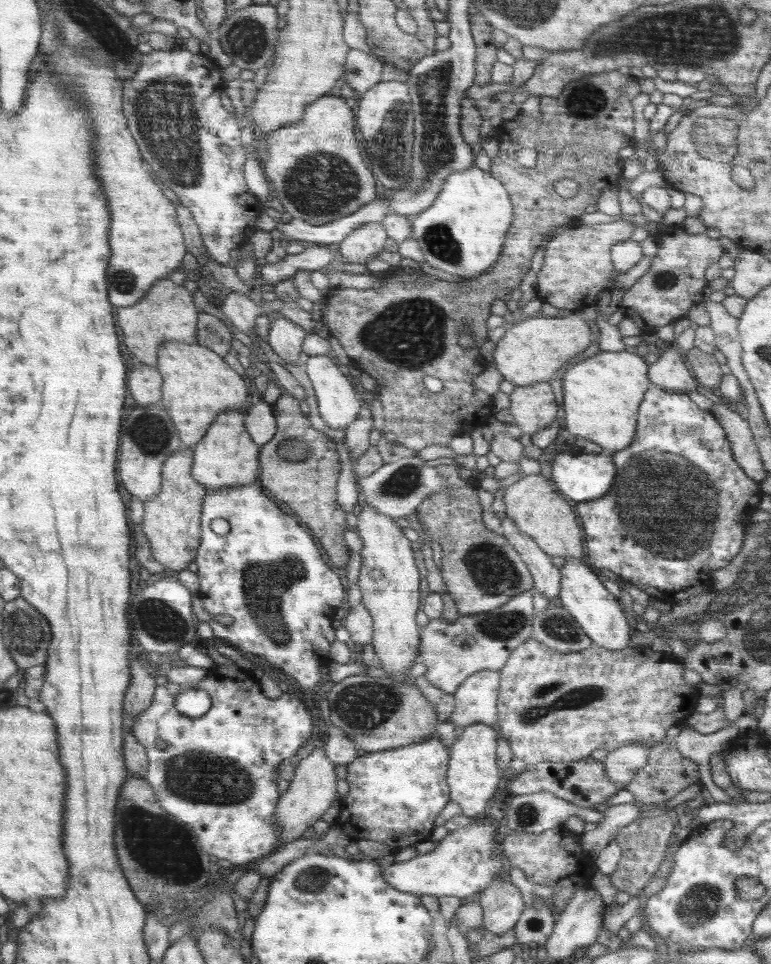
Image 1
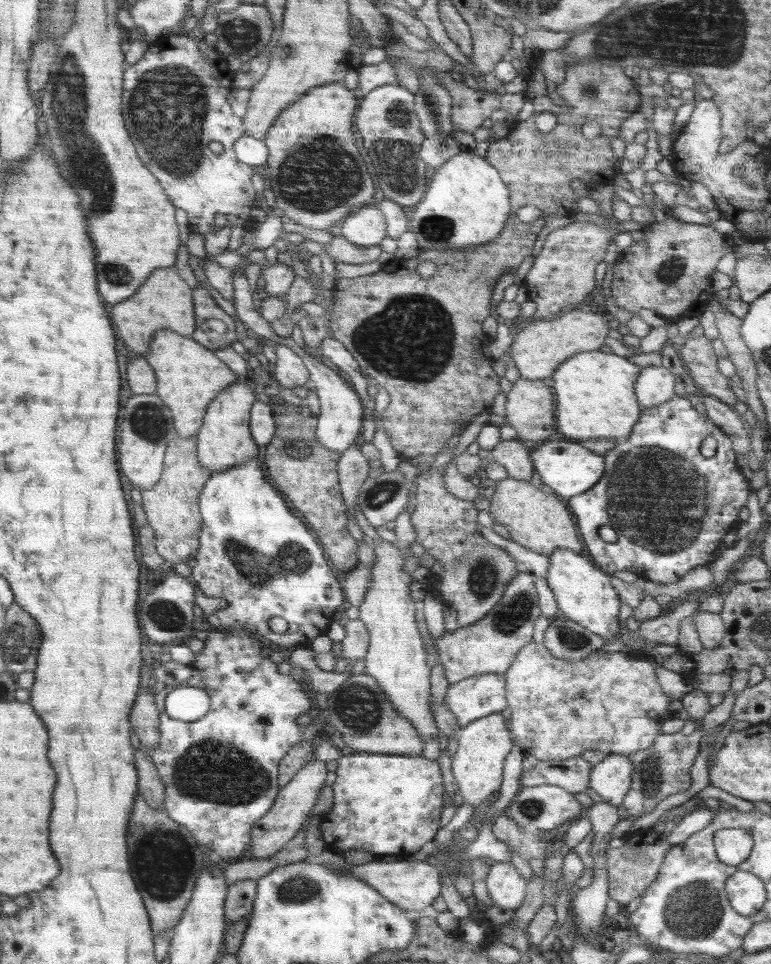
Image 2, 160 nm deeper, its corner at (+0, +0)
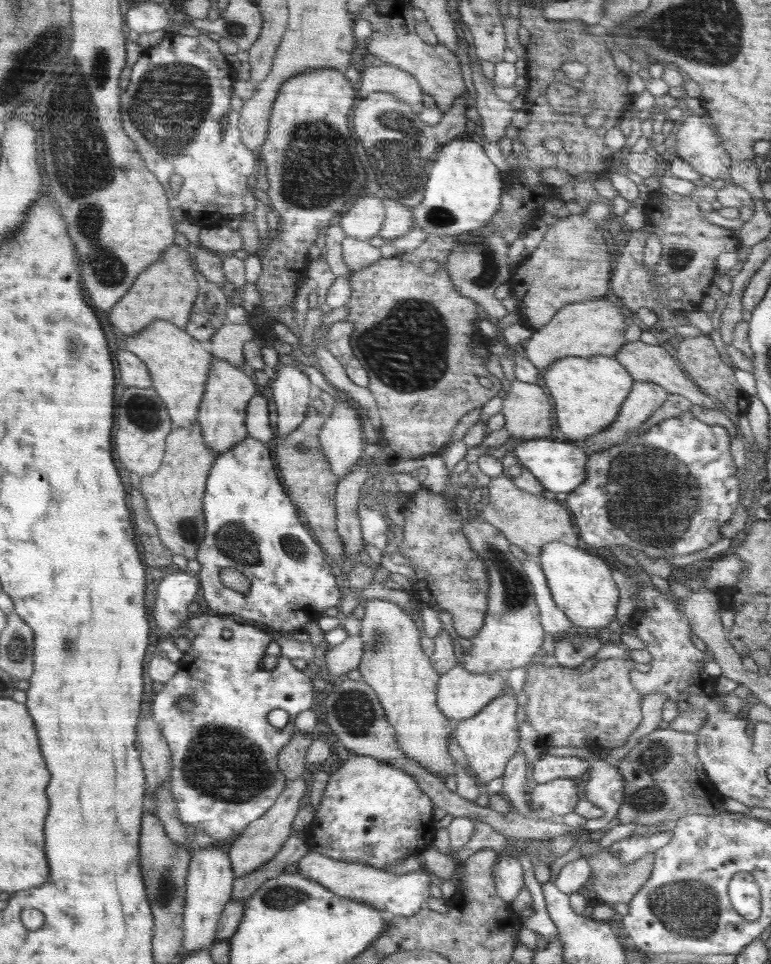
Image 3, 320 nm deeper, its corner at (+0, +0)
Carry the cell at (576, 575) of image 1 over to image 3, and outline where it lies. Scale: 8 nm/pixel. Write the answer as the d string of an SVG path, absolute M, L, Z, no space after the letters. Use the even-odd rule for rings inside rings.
M554 541L544 545L536 559L546 576L556 606L573 626L593 632L595 628L605 628L612 622L612 616L617 613L616 604L619 604L618 588L612 580L614 574L610 574L610 568L602 557L592 556L592 551L584 546L578 550L568 543Z

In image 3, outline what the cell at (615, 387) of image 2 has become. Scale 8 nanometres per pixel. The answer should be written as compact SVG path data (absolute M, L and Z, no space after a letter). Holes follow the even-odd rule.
M602 355L559 358L543 375L545 388L555 398L558 432L564 432L566 438L576 438L577 443L612 426L636 381L618 359Z

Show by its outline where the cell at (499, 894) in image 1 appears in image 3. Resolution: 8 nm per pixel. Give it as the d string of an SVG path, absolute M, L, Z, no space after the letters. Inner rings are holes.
M506 854L500 859L495 870L497 893L504 899L514 901L519 892L524 888L522 882L522 867L520 861L513 854Z

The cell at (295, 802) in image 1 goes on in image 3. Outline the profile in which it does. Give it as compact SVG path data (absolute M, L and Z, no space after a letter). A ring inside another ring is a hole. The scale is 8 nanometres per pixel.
M302 777L292 780L275 804L262 817L252 821L240 836L232 840L228 854L235 878L255 872L259 866L266 865L279 852L284 841L290 836L290 829L293 828L293 820L301 807L300 800L304 798L304 794L306 794L306 781Z

